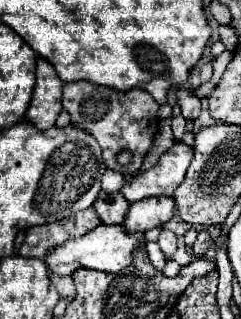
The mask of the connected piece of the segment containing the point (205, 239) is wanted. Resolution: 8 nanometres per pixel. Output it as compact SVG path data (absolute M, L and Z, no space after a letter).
M199 232L199 238L197 238L197 242L193 244L193 256L203 256L203 254L209 250L211 244L213 244L211 236L209 236L207 232Z

